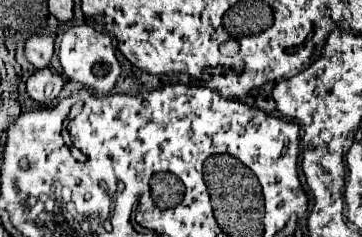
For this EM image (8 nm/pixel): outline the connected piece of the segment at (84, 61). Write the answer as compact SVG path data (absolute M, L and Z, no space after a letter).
M72 26L70 30L66 30L60 42L58 58L68 78L88 86L94 94L100 94L100 96L110 94L120 76L120 64L114 56L112 38L104 32L94 30L92 26Z

